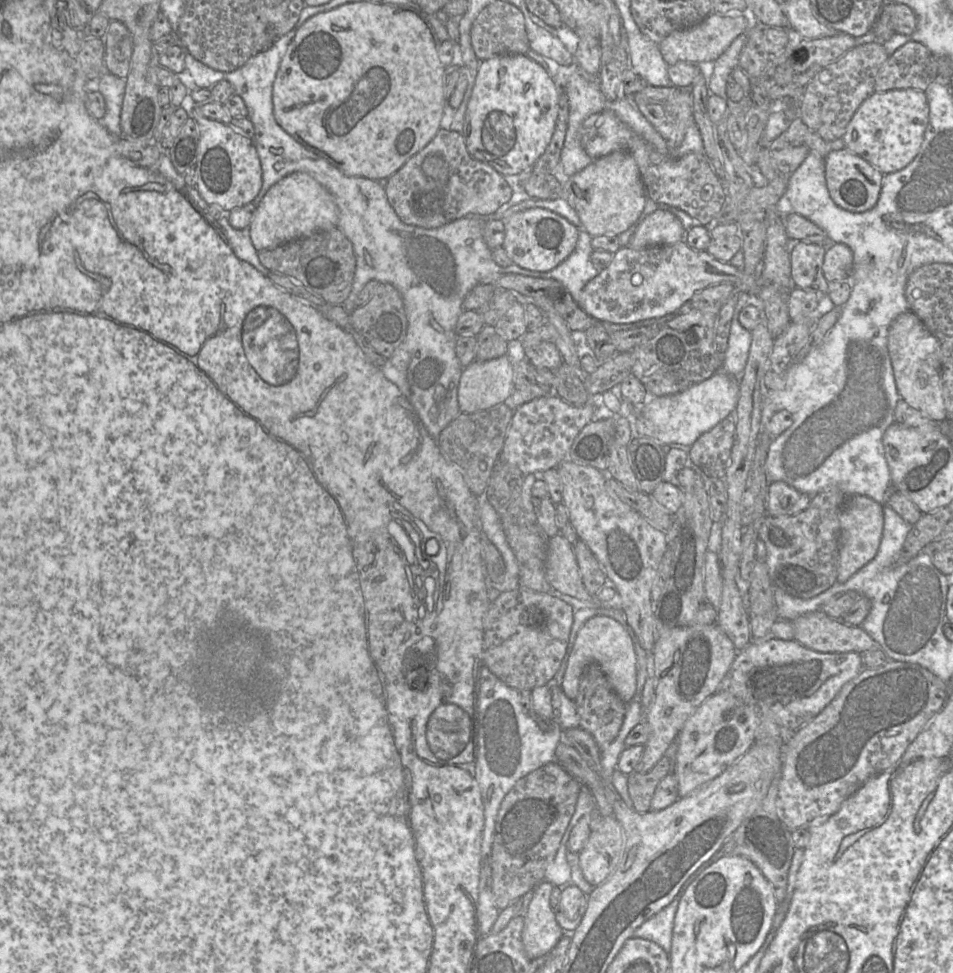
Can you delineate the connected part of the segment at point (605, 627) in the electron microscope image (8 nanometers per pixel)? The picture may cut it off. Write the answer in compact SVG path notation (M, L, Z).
M595 616L589 619L576 636L562 678L562 690L569 699L576 698L581 675L589 664L596 664L604 671L614 691L625 703L634 697L637 686L637 657L634 642L628 631L609 616Z

